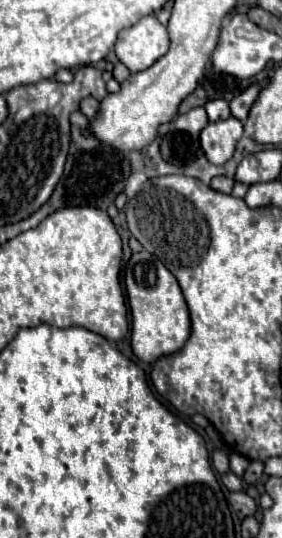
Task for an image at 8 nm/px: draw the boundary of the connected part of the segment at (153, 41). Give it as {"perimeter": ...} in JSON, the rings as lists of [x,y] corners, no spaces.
{"perimeter":[[[142,17],[136,25],[122,29],[116,41],[116,57],[132,71],[138,73],[158,61],[170,47],[166,27],[154,17]]]}

